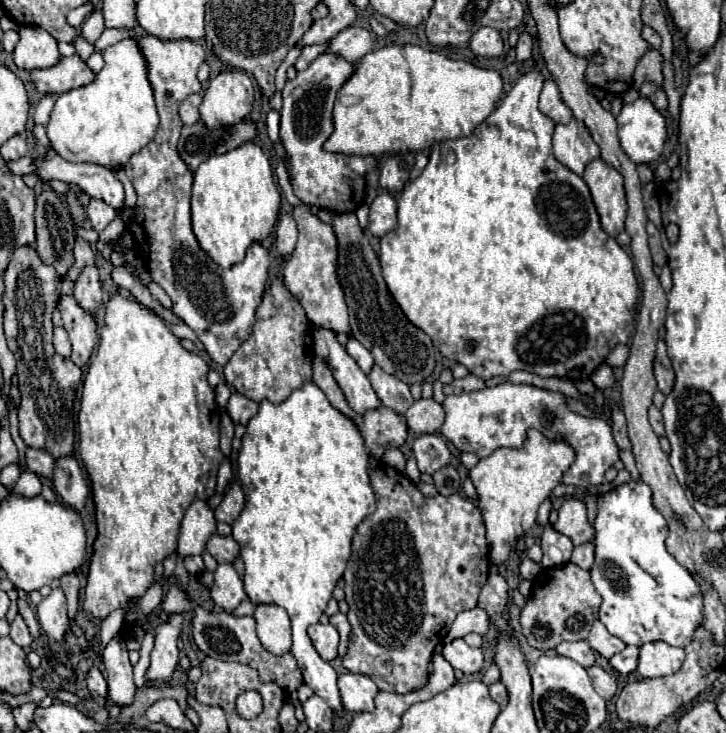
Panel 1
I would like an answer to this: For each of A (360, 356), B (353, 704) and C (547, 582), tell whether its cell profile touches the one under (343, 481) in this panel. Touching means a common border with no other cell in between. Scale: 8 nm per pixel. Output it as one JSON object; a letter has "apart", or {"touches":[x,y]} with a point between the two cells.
{"A":"apart","B":{"touches":[339,694]},"C":"apart"}

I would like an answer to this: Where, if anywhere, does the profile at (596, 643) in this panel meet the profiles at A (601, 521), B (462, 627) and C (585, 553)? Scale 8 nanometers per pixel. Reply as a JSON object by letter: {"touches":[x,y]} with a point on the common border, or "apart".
{"A":{"touches":[610,632]},"B":"apart","C":"apart"}

